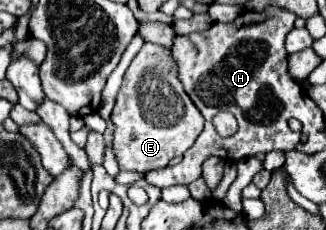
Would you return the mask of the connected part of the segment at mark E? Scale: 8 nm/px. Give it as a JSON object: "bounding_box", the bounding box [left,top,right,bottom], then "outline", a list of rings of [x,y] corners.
{"bounding_box":[112,42,204,174],"outline":[[[146,42],[126,70],[114,110],[112,150],[120,170],[148,174],[166,168],[174,156],[182,156],[200,136],[204,126],[202,114],[196,110],[182,82],[178,80],[176,62],[168,48]]]}

